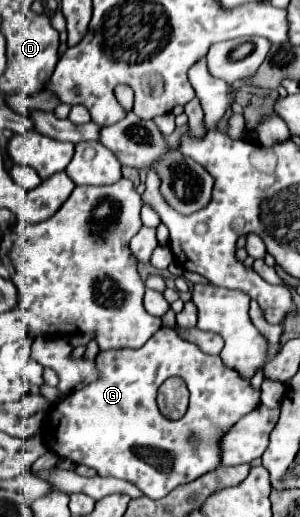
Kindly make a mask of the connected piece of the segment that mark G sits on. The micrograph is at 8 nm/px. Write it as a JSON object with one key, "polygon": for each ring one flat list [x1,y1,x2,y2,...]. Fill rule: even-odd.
{"polygon":[[160,328,142,348,134,350,110,350,100,352,96,358,96,368,100,378,80,390,70,392,60,398,46,414,46,424,42,430,48,450,54,450,60,458,70,458,76,464,86,464,94,468,100,476,112,476,128,480,138,486,144,496,160,500,168,496,176,486,192,482,220,466,220,434,234,426,244,414,252,412,260,404,260,390,254,390,250,382,244,382,232,368,220,362,220,356,204,354,196,344,184,342,174,330],[168,376,180,376,190,390,190,406,186,414,178,420,168,420,156,406,158,386]]}

